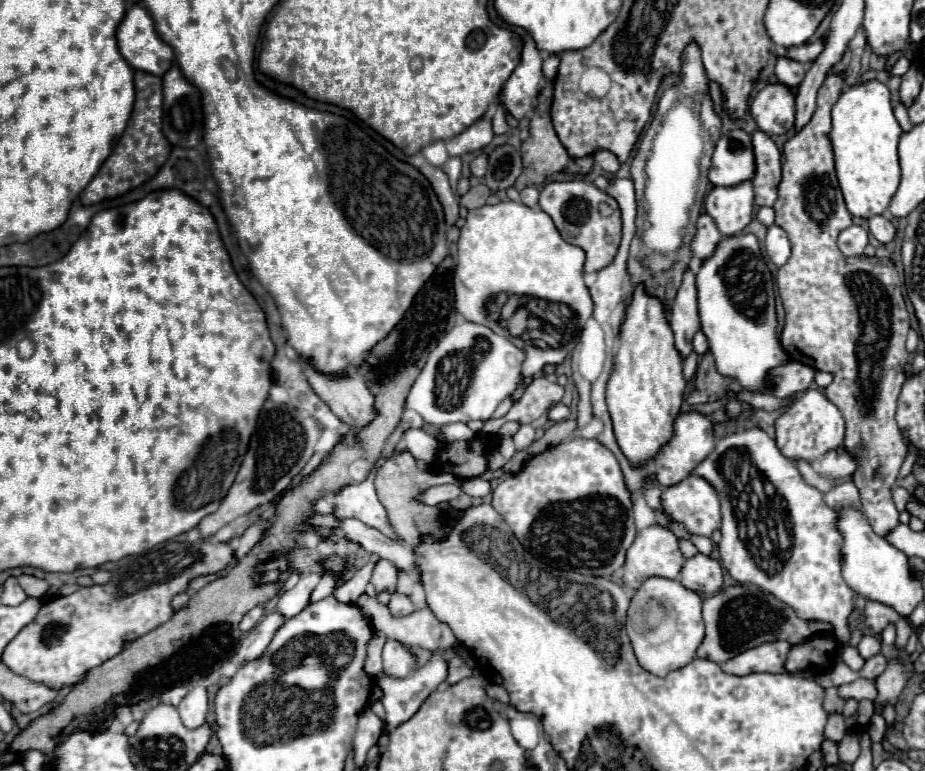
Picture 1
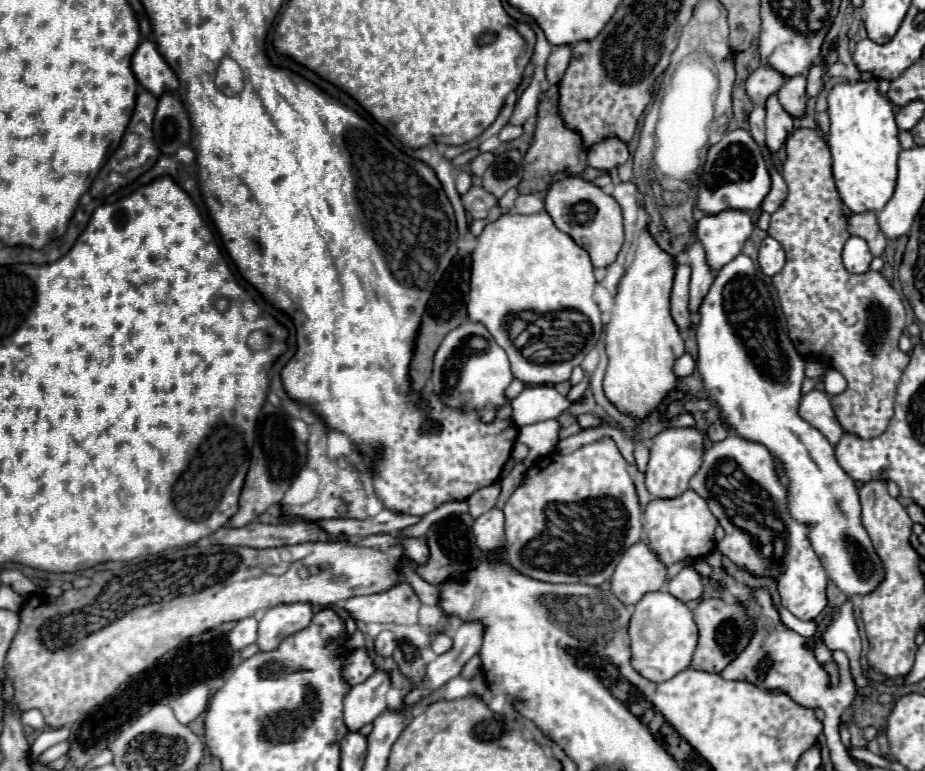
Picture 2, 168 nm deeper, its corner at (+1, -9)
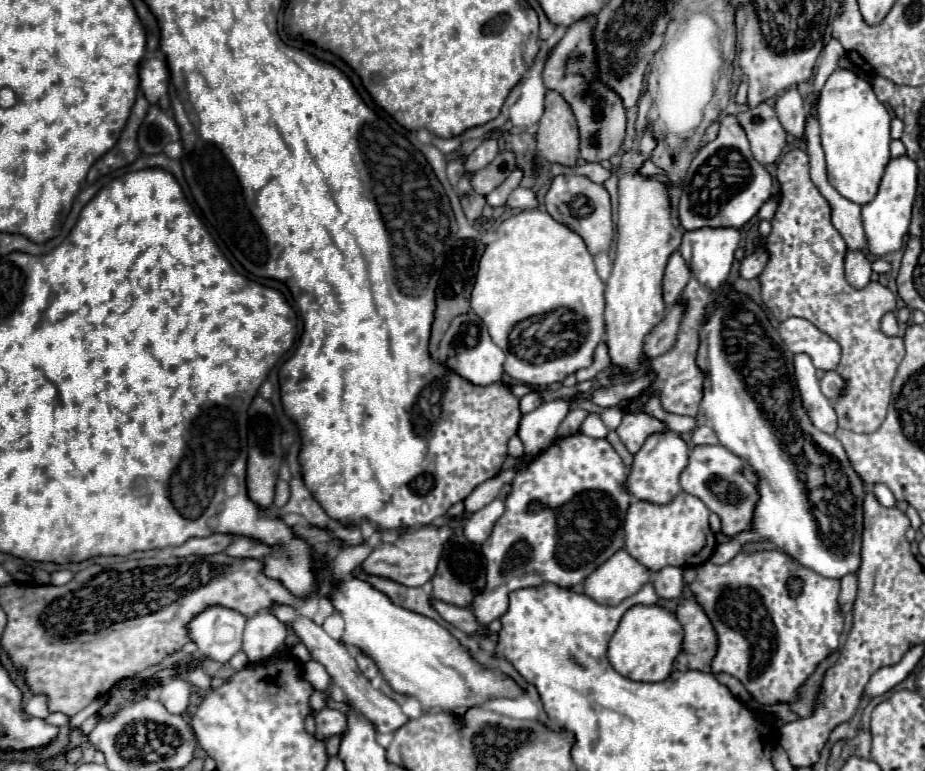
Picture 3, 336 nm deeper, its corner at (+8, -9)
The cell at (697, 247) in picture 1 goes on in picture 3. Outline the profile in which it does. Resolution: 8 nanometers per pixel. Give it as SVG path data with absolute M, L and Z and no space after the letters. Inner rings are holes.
M675 306L663 316L663 320L643 340L643 356L645 358L651 360L651 358L667 352L667 348L671 348L671 344L675 342L681 318L683 318L683 306Z

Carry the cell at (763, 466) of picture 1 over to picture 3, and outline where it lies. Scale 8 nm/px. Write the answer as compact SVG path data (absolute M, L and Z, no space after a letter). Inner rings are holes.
M695 446L689 454L689 464L681 472L681 488L697 496L711 512L719 514L721 518L721 532L727 536L735 536L739 528L747 528L747 520L751 520L751 512L755 508L755 500L759 498L759 492L755 492L755 486L747 482L741 474L743 460L735 456L733 452L727 452L723 446Z

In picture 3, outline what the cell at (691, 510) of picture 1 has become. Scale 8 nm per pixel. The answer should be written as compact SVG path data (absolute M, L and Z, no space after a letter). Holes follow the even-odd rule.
M687 492L677 494L669 504L663 506L633 500L623 522L625 550L651 572L659 572L659 568L665 566L701 566L713 556L717 546L715 532L709 528L707 520L707 506L699 498L687 496Z

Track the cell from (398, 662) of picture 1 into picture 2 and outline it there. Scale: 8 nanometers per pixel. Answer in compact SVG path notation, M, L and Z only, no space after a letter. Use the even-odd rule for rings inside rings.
M378 670L364 684L352 686L344 700L344 720L350 732L360 730L364 724L374 722L386 708L386 694L392 688L390 674Z

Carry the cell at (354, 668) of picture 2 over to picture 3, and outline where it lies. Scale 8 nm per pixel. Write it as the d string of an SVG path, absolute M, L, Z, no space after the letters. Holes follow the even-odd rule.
M333 684L325 690L325 692L321 692L321 694L311 694L311 698L309 698L309 706L311 706L311 712L313 714L317 714L319 710L323 710L323 706L325 706L325 698L327 696L331 696L333 694Z

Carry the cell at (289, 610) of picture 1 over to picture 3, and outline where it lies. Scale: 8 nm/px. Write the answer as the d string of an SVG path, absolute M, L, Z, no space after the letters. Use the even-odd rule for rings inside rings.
M259 612L247 620L243 632L243 652L247 654L249 662L263 662L267 660L287 636L287 626L279 624L271 612Z

